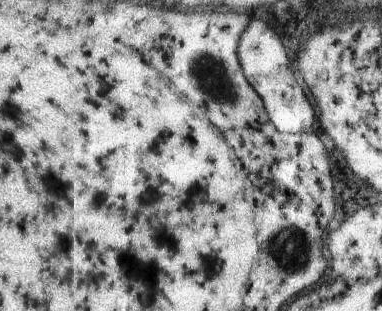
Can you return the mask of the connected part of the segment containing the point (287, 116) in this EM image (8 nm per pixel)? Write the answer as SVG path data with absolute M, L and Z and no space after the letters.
M253 19L249 29L241 37L239 57L248 80L259 95L265 99L267 109L271 111L271 119L275 119L275 125L279 127L279 131L305 133L315 125L317 111L311 105L305 89L301 87L301 83L297 81L297 77L291 69L291 59L289 59L289 53L283 45L281 37L265 21Z

